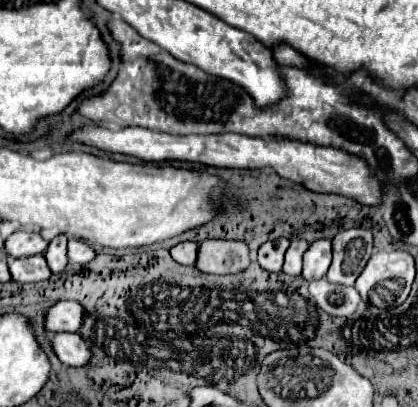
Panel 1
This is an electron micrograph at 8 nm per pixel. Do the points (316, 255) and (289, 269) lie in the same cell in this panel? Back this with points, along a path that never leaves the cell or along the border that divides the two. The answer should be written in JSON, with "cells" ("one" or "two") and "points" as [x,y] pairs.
{"cells":"two","points":[[301,276],[303,271],[303,256],[304,253],[308,250],[309,244]]}

